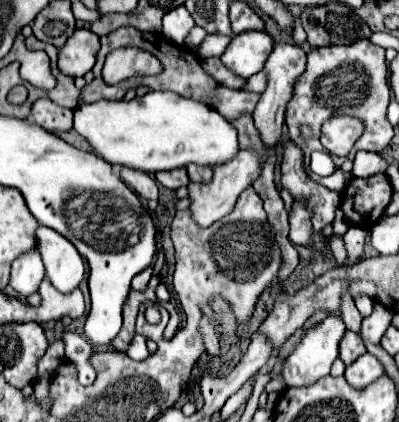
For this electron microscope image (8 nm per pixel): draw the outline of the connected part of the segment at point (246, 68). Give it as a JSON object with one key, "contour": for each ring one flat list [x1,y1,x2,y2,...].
{"contour":[[243,32,229,42,221,54,221,62,237,76,251,78,263,70,271,50,273,38,267,32]]}

